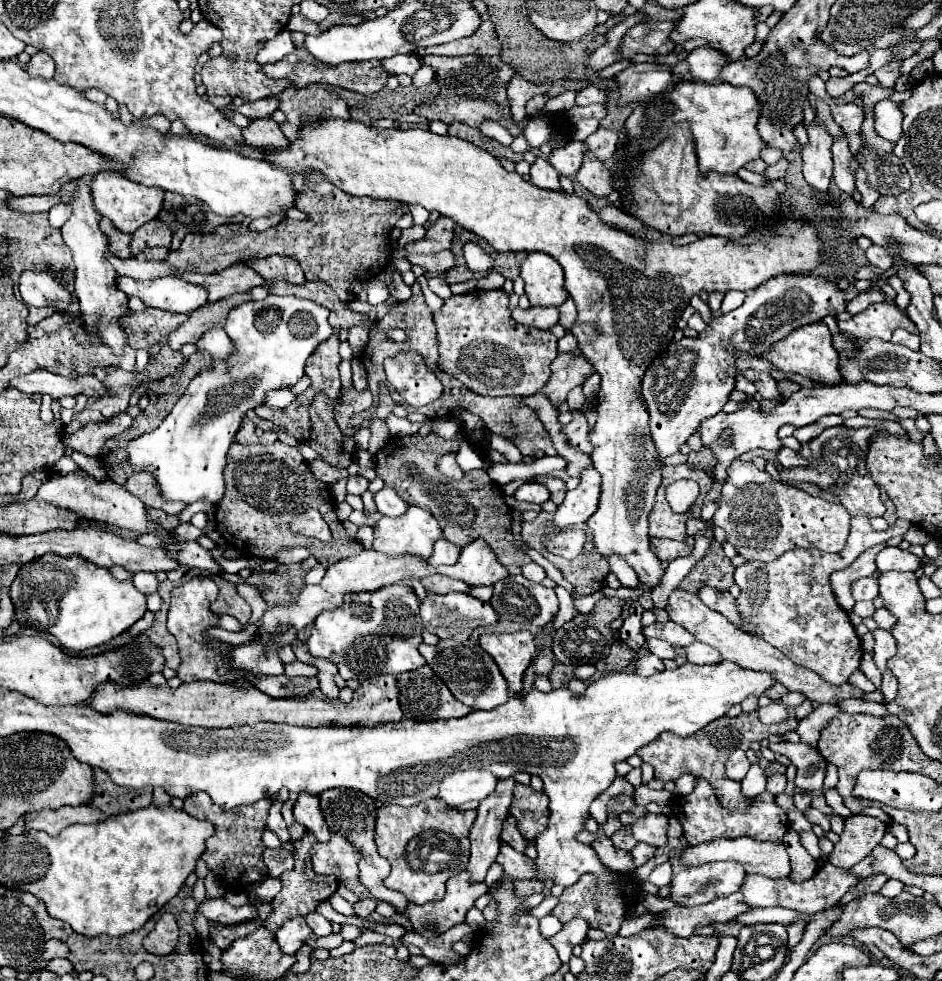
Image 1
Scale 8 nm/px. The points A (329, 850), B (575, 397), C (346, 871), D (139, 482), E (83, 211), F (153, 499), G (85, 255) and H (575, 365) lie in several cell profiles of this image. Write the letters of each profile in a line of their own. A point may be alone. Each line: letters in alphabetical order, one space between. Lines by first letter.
A C
B
D F
E G
H

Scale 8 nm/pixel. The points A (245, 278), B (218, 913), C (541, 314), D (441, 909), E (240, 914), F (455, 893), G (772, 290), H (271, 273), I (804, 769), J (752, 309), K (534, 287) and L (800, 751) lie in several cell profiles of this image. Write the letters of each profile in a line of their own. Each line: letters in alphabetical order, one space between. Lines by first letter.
A
B E
C
D F
G J
H
I L
K

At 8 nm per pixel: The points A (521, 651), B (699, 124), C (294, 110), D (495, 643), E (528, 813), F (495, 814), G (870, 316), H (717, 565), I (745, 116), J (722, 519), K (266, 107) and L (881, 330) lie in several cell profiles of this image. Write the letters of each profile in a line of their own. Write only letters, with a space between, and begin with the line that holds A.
A D
B I
C
E
F
G L
H
J
K

